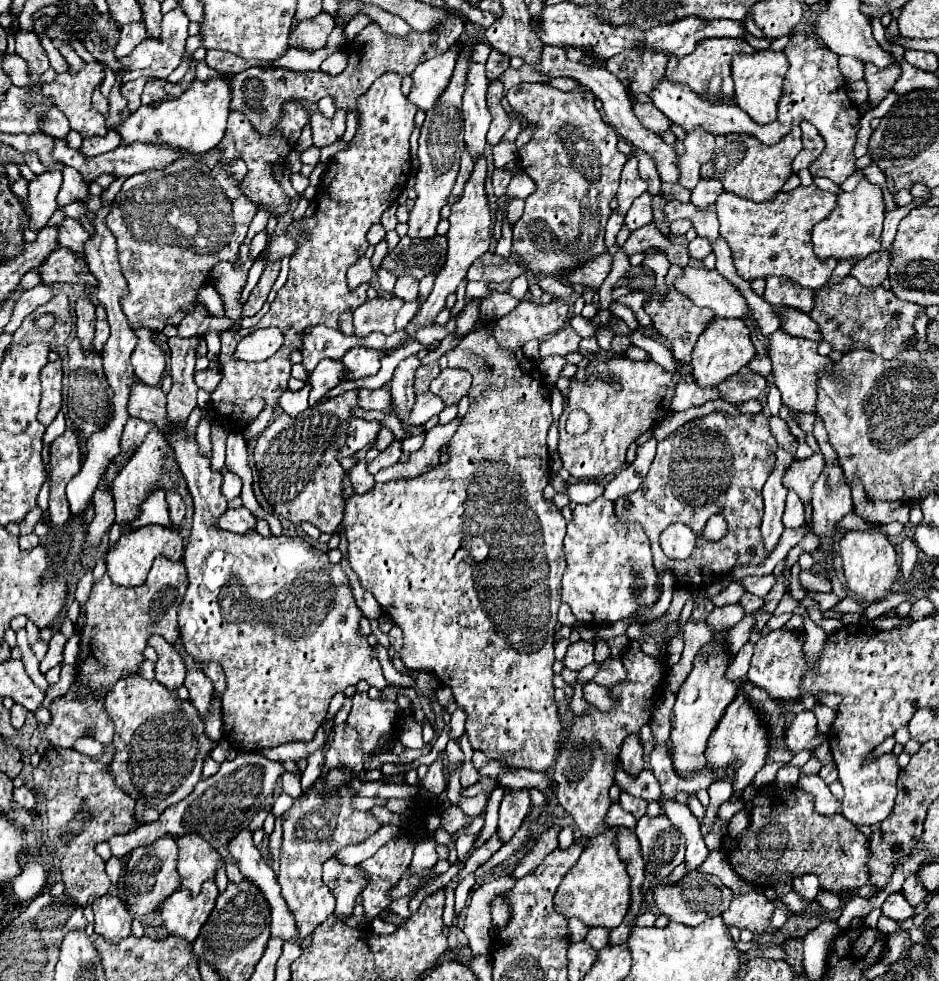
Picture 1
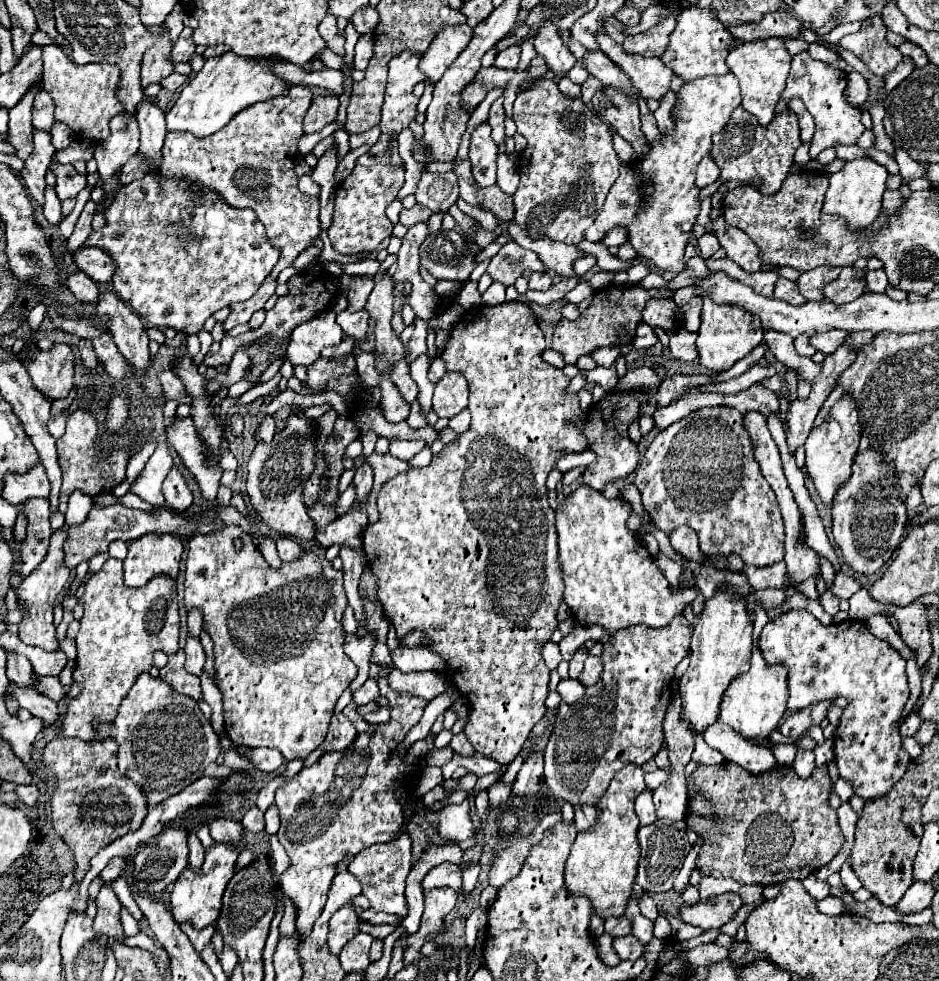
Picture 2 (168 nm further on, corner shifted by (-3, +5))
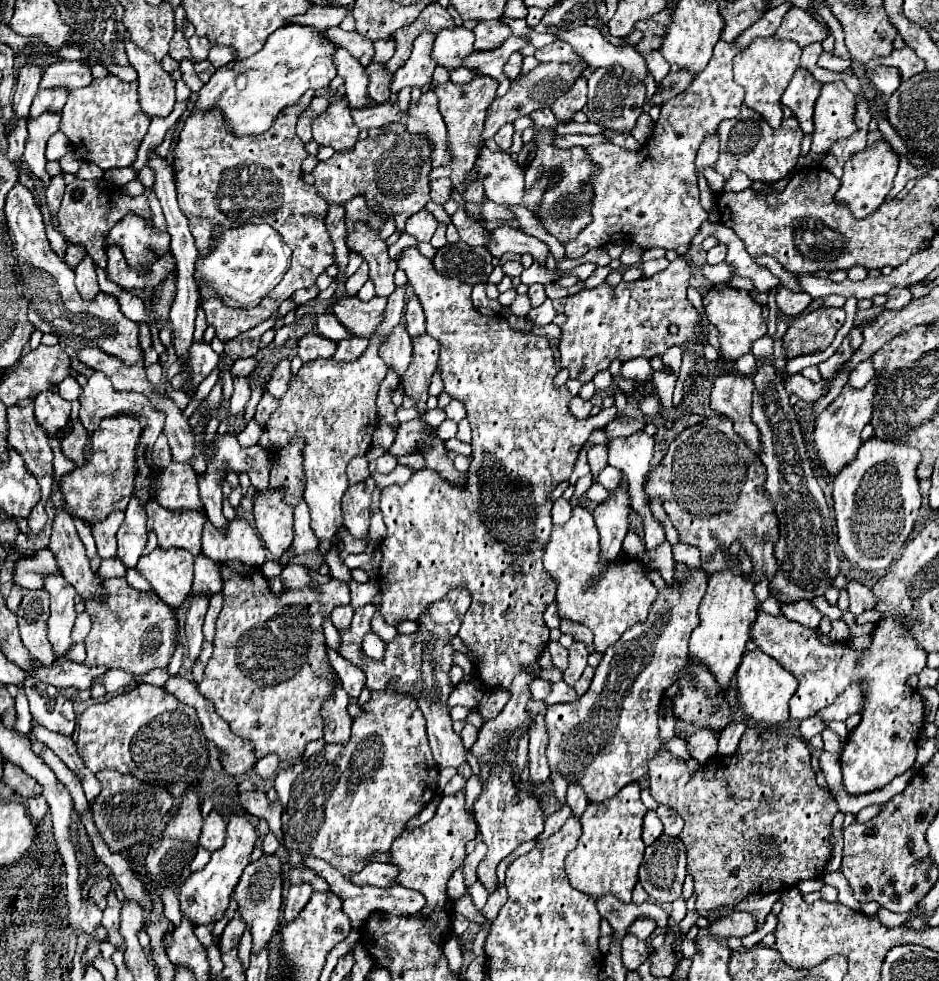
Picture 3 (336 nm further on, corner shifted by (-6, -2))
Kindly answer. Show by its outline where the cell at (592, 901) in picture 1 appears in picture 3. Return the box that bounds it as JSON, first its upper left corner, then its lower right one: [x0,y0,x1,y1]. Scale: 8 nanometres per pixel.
[566,782,648,902]

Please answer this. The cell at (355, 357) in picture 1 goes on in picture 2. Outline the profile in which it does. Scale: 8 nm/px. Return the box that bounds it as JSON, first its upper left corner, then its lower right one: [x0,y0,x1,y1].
[337,309,369,343]

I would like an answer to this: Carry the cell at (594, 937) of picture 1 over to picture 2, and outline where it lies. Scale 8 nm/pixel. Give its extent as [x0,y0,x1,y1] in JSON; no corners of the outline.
[605,917,631,937]

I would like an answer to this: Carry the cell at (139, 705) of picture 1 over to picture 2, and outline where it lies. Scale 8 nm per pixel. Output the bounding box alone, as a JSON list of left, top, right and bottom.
[99,673,221,807]

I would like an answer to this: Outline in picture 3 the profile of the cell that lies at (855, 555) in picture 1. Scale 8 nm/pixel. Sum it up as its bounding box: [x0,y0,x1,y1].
[832,438,920,572]

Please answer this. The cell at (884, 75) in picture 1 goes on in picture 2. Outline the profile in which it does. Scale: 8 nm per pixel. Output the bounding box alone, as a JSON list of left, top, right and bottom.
[839,17,903,79]

